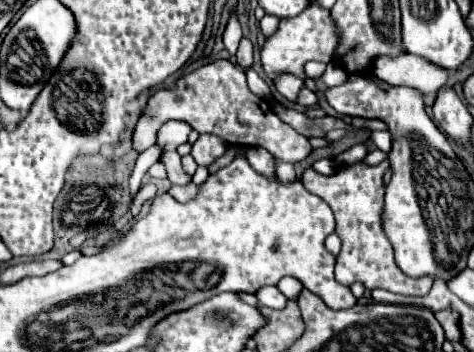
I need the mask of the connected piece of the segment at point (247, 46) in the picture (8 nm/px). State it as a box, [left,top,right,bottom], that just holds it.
[237,38,254,68]

